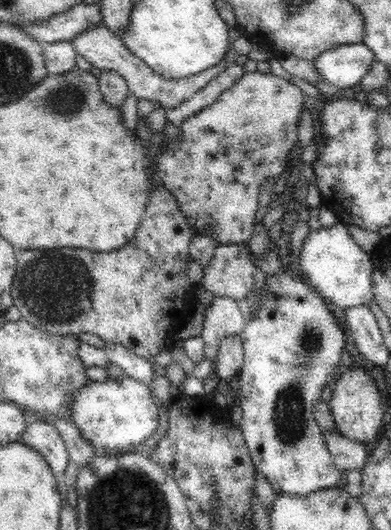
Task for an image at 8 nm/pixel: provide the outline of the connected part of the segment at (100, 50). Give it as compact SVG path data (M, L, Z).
M104 25L88 27L86 31L80 33L80 36L72 40L71 44L75 52L78 55L82 55L92 66L98 67L101 71L115 71L119 73L127 81L129 91L132 92L136 98L159 103L166 110L178 108L178 105L182 105L184 101L188 101L190 97L194 97L198 91L202 91L201 89L210 83L225 67L228 67L230 63L234 62L238 55L232 47L225 53L224 60L213 65L210 69L190 77L170 79L160 77L157 73L154 73L154 71L148 67L147 63L144 63L144 61L138 59L138 57L126 49L124 42L120 40L116 32L111 31Z

